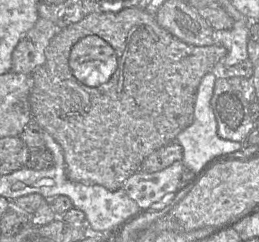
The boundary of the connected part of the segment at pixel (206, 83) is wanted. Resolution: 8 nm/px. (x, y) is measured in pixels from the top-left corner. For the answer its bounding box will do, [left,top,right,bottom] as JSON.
[176,71,243,177]

